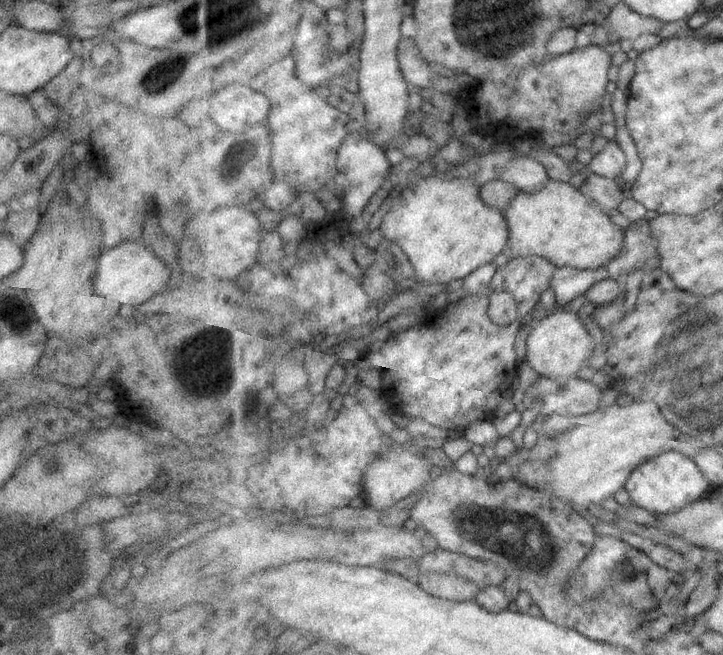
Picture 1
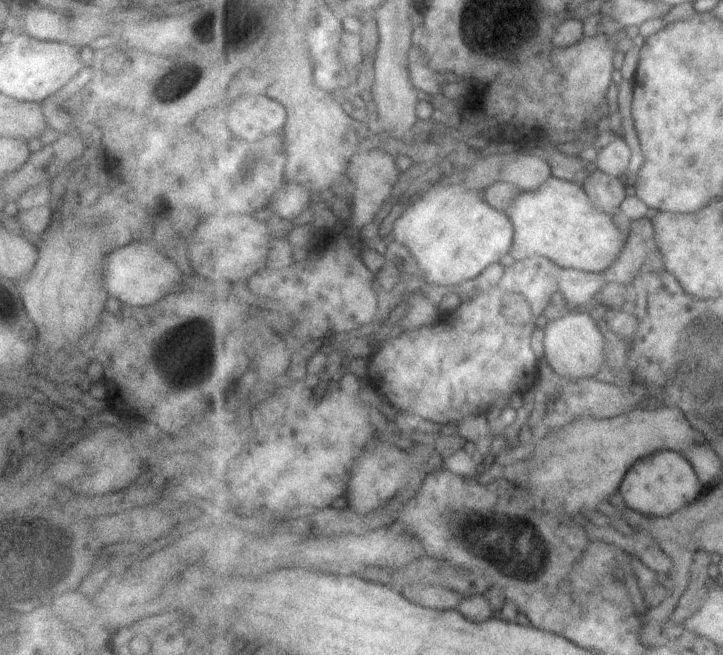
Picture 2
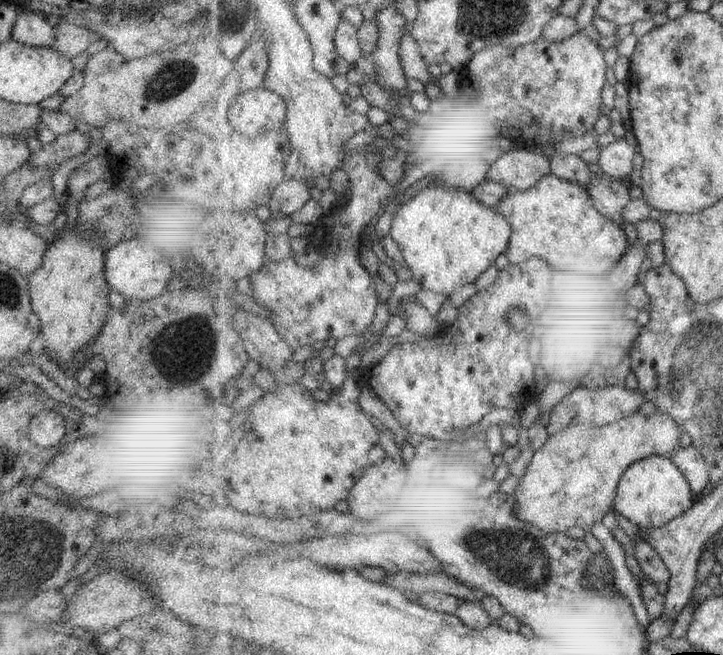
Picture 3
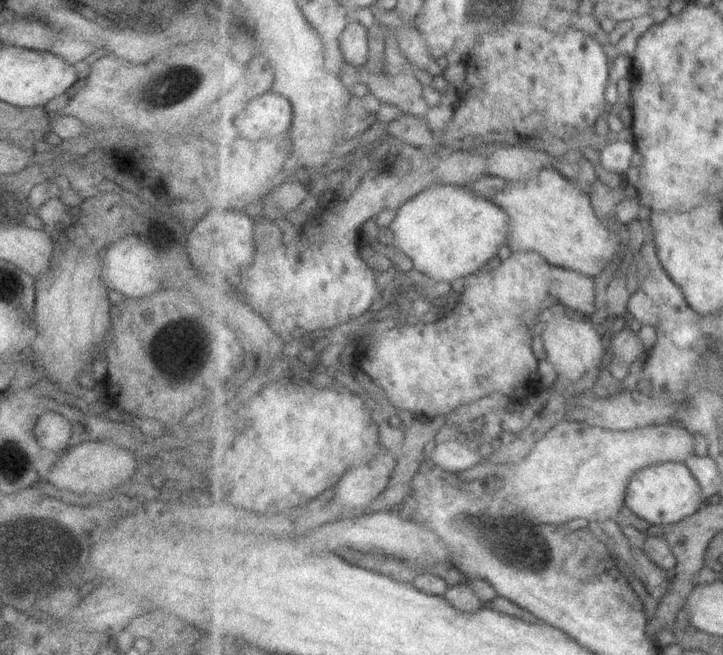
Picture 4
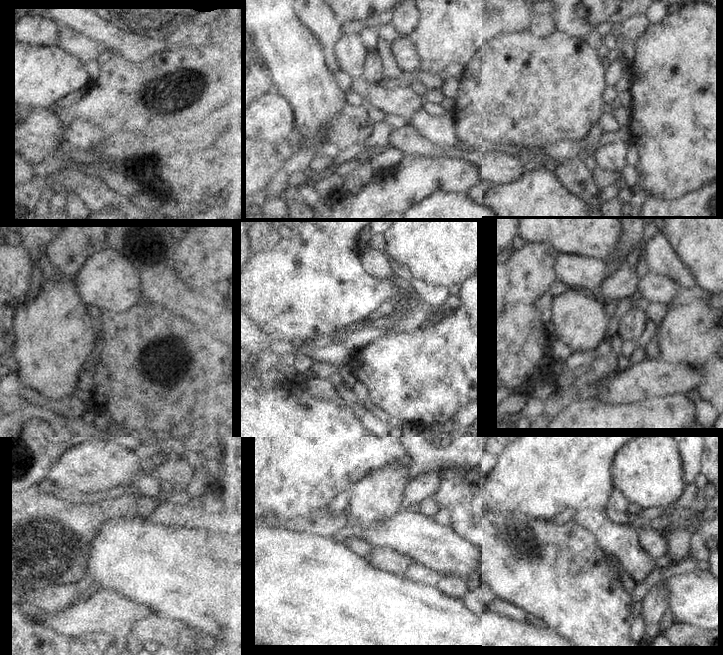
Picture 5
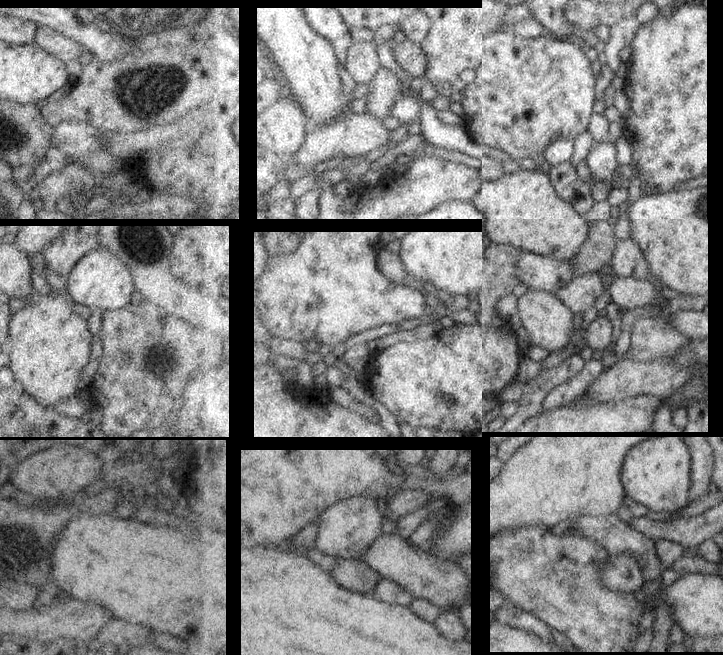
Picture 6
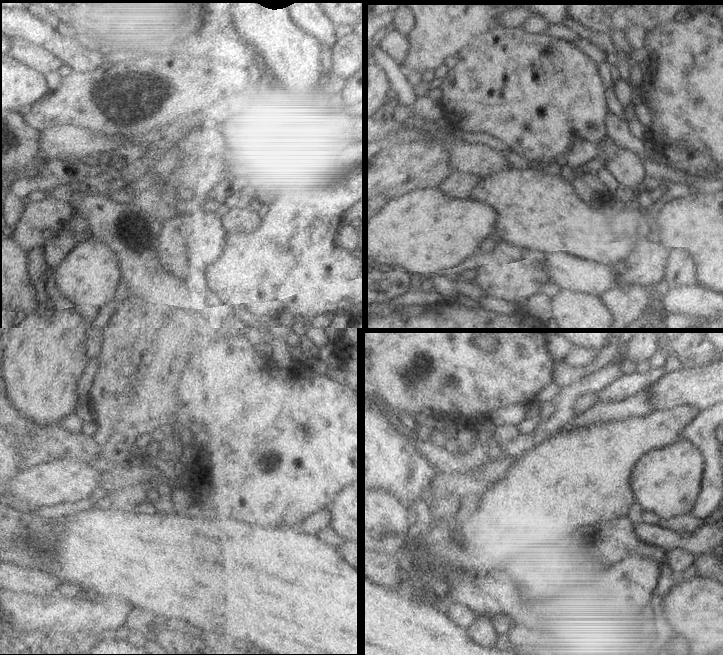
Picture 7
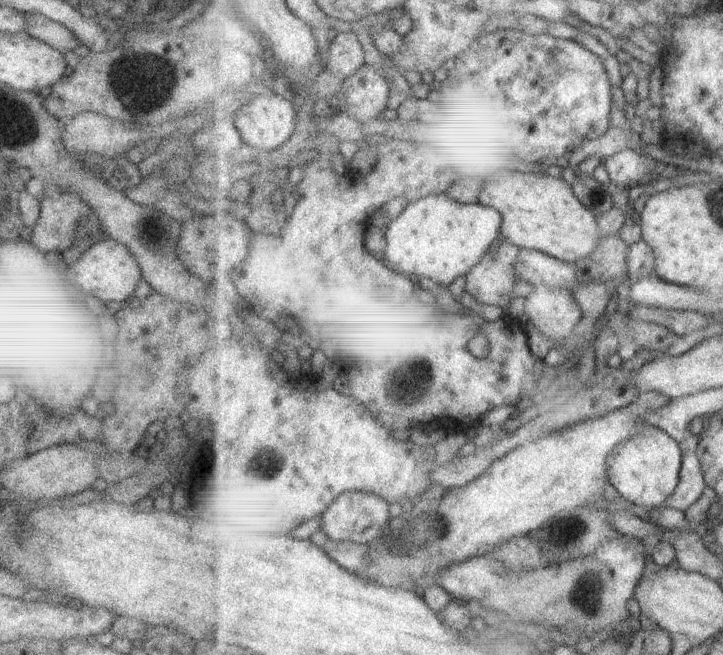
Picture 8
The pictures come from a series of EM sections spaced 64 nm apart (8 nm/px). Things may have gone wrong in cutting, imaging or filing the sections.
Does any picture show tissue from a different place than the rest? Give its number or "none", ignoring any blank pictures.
none

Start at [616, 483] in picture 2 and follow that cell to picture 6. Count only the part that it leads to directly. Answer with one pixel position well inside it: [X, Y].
[572, 469]

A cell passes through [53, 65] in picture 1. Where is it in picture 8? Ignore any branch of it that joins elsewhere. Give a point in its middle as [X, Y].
[15, 60]

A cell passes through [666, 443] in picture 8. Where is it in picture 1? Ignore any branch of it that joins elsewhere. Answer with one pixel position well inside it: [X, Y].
[674, 481]

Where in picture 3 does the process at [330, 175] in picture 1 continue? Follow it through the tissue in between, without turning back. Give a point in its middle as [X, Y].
[319, 122]

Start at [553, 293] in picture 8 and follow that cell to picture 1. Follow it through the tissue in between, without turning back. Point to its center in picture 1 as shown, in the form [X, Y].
[558, 347]

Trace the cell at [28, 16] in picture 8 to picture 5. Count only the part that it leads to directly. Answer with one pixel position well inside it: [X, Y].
[82, 48]

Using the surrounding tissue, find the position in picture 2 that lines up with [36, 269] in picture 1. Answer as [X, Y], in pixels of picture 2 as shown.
[49, 266]

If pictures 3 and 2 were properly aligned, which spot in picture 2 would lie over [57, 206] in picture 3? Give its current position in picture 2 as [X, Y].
[52, 212]

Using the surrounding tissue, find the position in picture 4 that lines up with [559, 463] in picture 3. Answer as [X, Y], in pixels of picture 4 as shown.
[565, 459]

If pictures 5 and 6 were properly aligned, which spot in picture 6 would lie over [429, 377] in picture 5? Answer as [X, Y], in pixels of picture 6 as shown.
[448, 386]

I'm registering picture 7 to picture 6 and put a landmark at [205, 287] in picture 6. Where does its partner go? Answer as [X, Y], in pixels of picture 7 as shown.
[191, 277]

